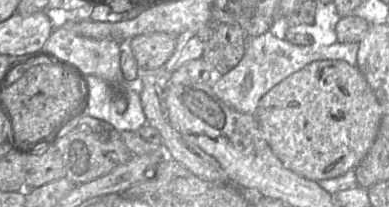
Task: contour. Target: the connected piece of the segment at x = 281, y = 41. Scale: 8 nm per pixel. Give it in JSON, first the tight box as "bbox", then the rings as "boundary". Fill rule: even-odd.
{"bbox":[211,30,359,115],"boundary":[[[268,30],[262,35],[248,37],[245,54],[228,73],[218,75],[211,84],[214,93],[228,106],[245,114],[254,115],[260,99],[275,85],[317,60],[343,60],[357,66],[359,42],[335,42],[330,45],[313,43],[307,46],[288,42],[282,31]]]}

